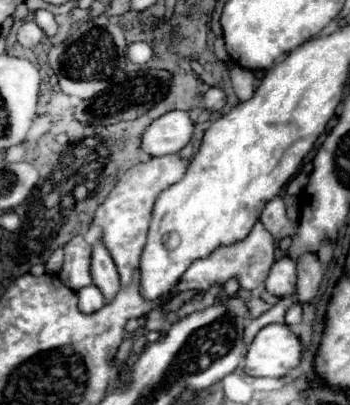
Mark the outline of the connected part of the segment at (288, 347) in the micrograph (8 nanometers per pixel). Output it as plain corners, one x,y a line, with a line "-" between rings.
267,325
263,327
253,343
249,345
245,357
245,373
251,377
283,377
291,367
299,365
301,359
301,343
295,333
287,325

